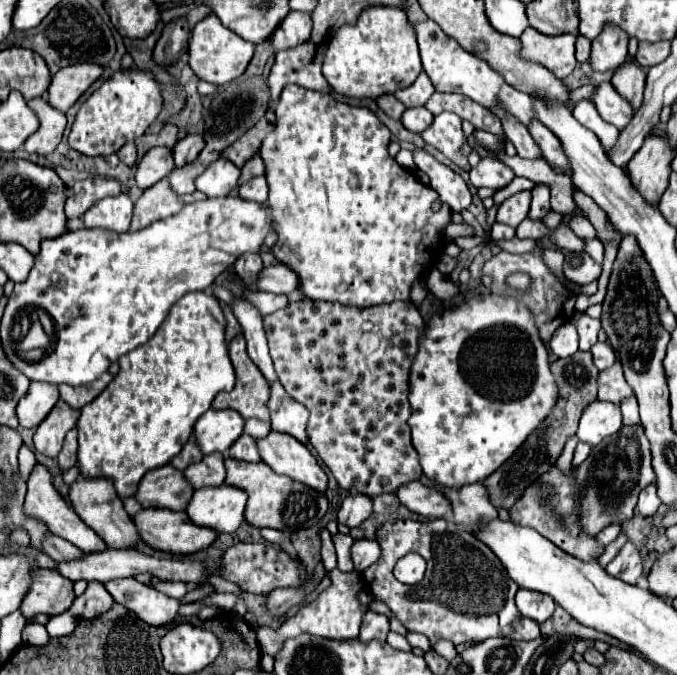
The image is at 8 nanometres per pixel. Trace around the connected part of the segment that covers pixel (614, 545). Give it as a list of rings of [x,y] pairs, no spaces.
[[[620,533],[617,539],[605,548],[604,553],[598,559],[599,564],[605,568],[627,541],[627,536],[624,533]]]

